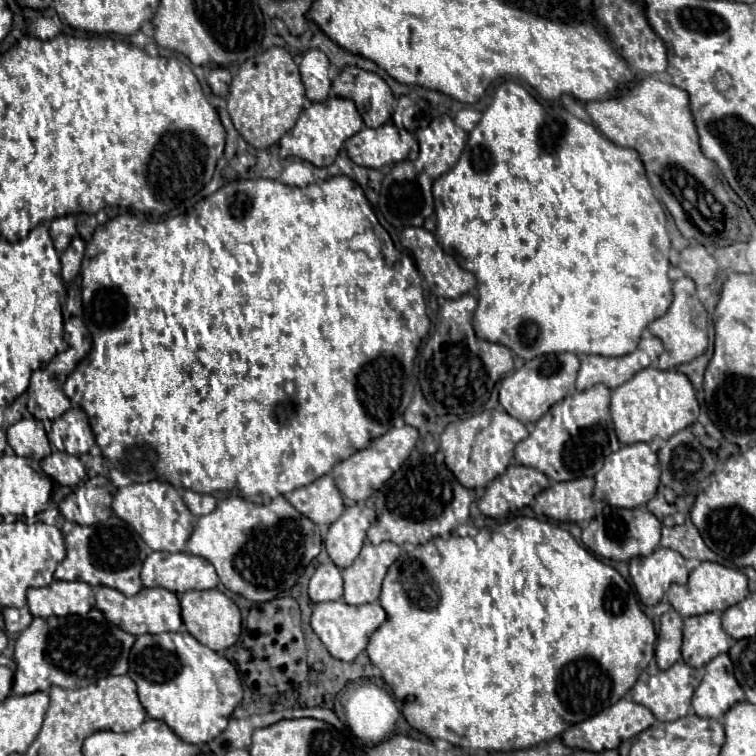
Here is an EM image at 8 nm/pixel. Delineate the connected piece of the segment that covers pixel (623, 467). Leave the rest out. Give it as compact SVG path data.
M645 442L621 446L617 452L605 458L603 468L595 474L595 498L615 508L639 508L645 506L659 486L659 460L657 454Z

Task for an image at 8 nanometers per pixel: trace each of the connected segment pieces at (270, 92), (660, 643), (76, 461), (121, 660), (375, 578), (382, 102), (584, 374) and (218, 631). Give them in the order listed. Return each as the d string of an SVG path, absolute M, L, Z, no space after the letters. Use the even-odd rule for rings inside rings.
M269 48L259 56L245 60L233 78L227 96L227 110L235 130L257 150L265 150L281 140L303 110L305 88L301 84L299 68L285 48Z
M669 610L661 616L661 630L655 648L657 666L661 670L667 670L673 662L681 658L681 630L683 630L683 618L675 610Z
M53 452L43 462L41 468L47 476L63 486L75 486L85 478L85 466L77 456L65 452Z
M97 608L87 616L65 616L65 618L33 618L33 622L19 634L15 642L15 680L13 692L33 694L43 691L49 694L52 685L75 690L105 676L127 674L129 650L135 636L113 626Z
M367 542L355 562L343 570L343 600L347 604L377 602L387 568L399 558L399 554L401 548L393 542Z
M347 66L333 80L333 92L341 98L353 100L369 128L383 126L393 114L395 98L391 88L375 72Z
M637 352L625 354L619 358L605 358L605 356L585 356L581 360L579 376L575 388L587 390L593 384L605 384L609 388L617 388L627 382L633 374L637 374L643 366L639 364Z
M189 590L181 596L181 620L189 634L211 650L223 652L233 646L241 634L241 612L231 598L219 590Z

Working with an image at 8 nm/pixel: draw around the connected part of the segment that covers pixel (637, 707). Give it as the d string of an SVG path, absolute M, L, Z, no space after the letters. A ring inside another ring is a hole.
M621 698L617 704L605 708L601 714L589 718L589 720L583 720L579 724L573 724L569 726L561 740L565 746L569 748L579 748L579 750L591 750L591 752L601 752L601 750L611 750L611 748L619 748L619 744L623 740L629 740L633 736L637 736L639 732L647 730L651 724L655 722L653 714L649 708L641 706L641 704L635 704L635 702L627 702L627 698Z

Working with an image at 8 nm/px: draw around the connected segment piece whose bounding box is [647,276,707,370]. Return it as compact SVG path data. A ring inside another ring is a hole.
M681 278L673 282L673 304L665 312L665 316L653 320L649 332L663 342L664 351L659 356L659 369L677 368L679 364L691 362L707 350L707 312L699 298L695 296L695 282L691 278Z

